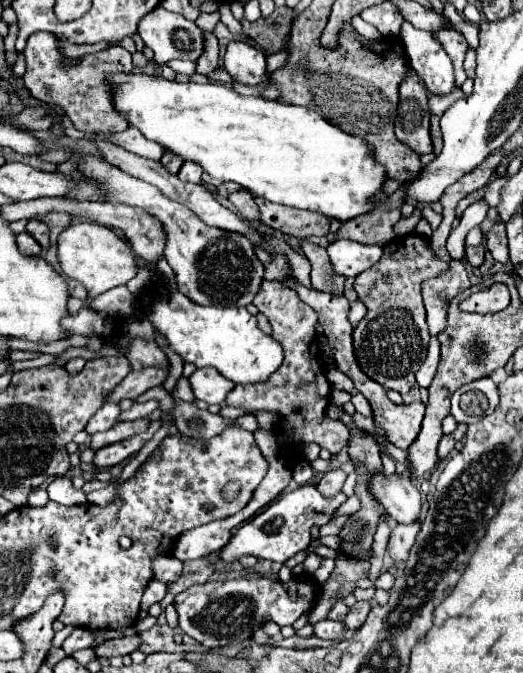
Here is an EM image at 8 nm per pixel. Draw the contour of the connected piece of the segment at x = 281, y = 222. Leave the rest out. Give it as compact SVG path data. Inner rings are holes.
M262 197L256 199L258 207L260 207L260 219L264 225L278 229L282 233L290 233L296 237L308 237L308 235L328 235L330 227L328 225L320 225L314 227L314 211L304 211L304 209L294 209L294 207L284 207L284 205L276 205L270 203Z

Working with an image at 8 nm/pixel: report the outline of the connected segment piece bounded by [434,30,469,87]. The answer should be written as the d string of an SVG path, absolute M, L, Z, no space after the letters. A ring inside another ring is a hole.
M442 30L434 33L434 39L438 43L442 43L444 51L448 53L452 63L454 63L454 69L456 69L456 87L460 87L464 81L466 81L466 73L464 73L464 57L466 57L466 51L468 51L468 43L464 36L455 30Z

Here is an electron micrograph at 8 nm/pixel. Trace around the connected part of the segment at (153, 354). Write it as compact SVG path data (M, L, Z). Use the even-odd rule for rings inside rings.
M134 339L130 353L128 353L128 361L132 365L132 371L140 371L140 369L146 369L146 367L170 371L168 357L164 355L164 351L154 341L146 343L142 339Z

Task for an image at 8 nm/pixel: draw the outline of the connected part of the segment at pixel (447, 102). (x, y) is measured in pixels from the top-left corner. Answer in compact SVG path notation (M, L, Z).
M454 89L450 95L444 95L444 97L440 97L440 95L430 95L428 105L430 105L430 111L432 111L432 117L430 117L430 121L432 121L430 131L432 131L432 133L440 133L438 121L440 121L440 117L442 117L442 113L444 113L452 103L456 103L456 101L462 99L462 97L464 97L464 93L462 93L460 89Z

